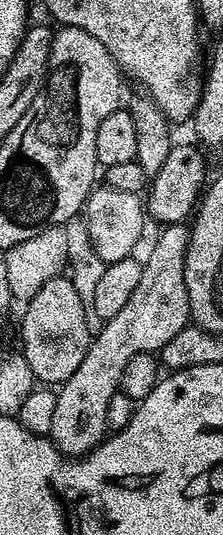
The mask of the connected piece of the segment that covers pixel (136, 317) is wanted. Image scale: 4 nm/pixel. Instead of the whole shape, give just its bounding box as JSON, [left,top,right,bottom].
[87,224,191,390]

